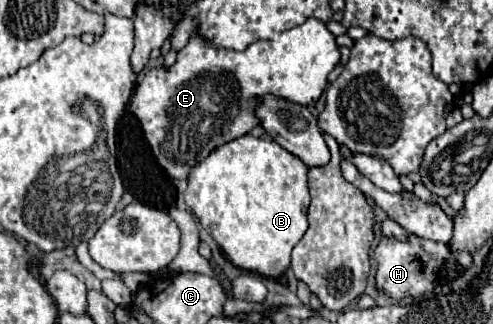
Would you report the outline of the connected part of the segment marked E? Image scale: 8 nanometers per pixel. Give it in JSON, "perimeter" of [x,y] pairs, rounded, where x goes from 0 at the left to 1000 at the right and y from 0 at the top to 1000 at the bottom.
{"perimeter":[[[621,59],[613,77],[568,102],[560,127],[515,127],[495,157],[467,157],[434,145],[414,108],[398,102],[381,120],[377,145],[361,157],[361,182],[349,207],[296,207],[284,231],[276,281],[264,306],[264,349],[280,361],[292,423],[325,503],[325,515],[349,552],[381,552],[385,528],[410,503],[446,448],[495,423],[515,392],[527,386],[519,361],[519,330],[540,293],[572,299],[588,318],[629,330],[637,324],[661,275],[665,225],[686,201],[690,164],[677,108],[645,59]]]}

